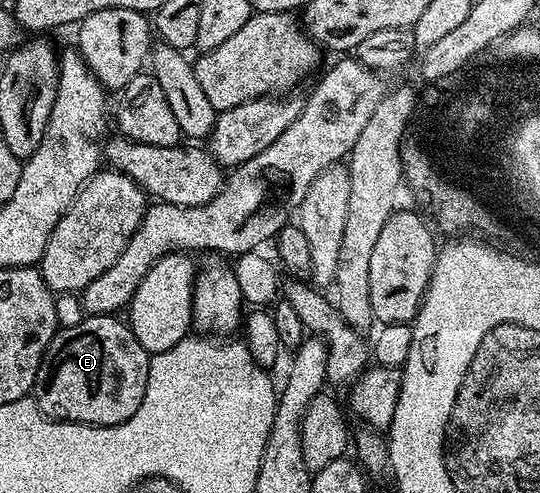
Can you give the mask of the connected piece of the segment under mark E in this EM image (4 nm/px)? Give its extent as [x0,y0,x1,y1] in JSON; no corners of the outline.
[33,314,149,426]

